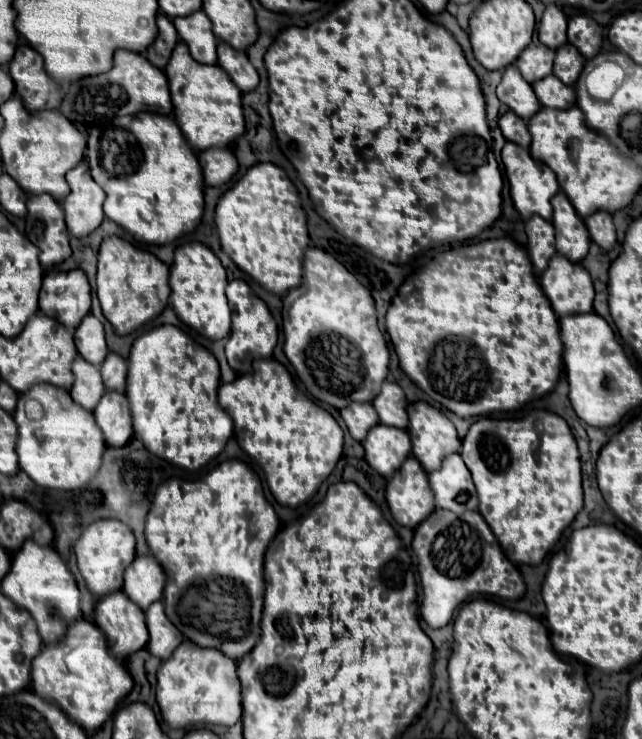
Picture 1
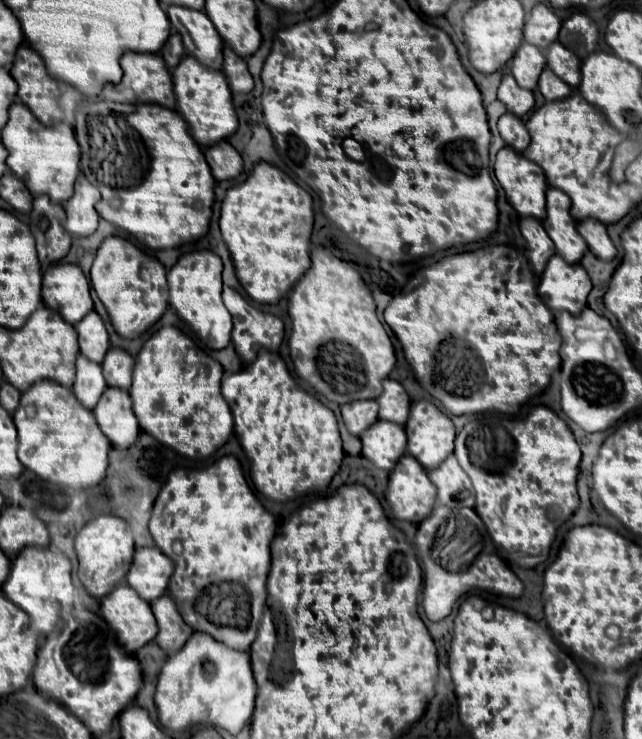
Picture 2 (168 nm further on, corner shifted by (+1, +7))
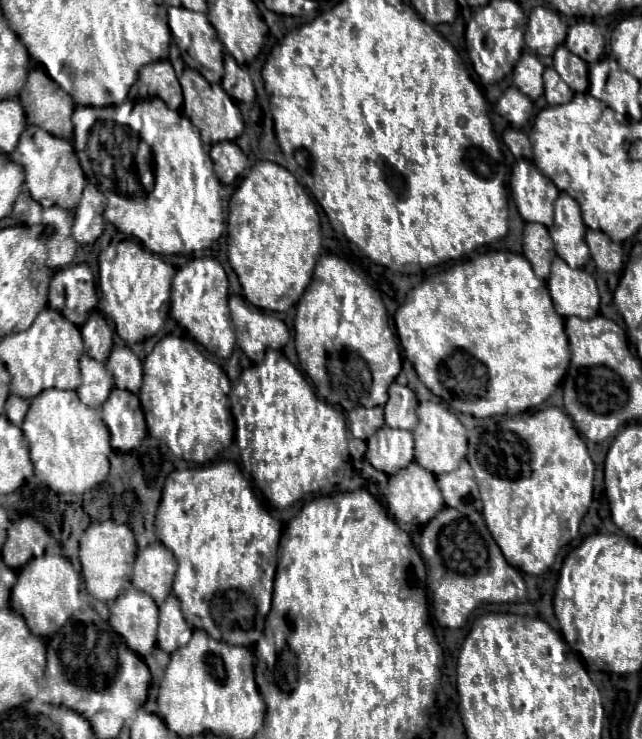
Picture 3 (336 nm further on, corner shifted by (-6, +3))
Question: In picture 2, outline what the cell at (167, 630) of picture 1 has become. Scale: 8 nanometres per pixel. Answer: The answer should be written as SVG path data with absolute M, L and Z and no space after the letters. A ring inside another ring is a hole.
M166 594L156 598L156 602L152 602L152 612L158 622L158 634L156 634L154 642L166 654L178 652L184 646L184 642L192 636L194 630L180 618L176 604Z

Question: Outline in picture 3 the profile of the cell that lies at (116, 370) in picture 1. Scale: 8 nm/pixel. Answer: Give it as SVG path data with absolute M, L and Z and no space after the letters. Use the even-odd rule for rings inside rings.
M115 346L105 366L113 374L117 388L123 388L135 394L139 392L139 386L143 380L143 368L141 368L141 360L131 352L131 348Z

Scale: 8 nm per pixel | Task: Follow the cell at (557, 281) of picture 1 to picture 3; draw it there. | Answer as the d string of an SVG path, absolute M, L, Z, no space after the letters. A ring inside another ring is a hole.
M561 258L551 262L551 276L547 288L553 298L555 312L559 316L593 318L599 312L599 292L591 274L585 270L573 270Z

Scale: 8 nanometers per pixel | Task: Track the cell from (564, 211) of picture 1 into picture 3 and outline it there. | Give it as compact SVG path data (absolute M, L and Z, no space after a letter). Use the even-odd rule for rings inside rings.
M561 192L555 200L555 226L551 228L551 238L555 252L571 268L581 268L589 260L585 230L579 204L569 194Z

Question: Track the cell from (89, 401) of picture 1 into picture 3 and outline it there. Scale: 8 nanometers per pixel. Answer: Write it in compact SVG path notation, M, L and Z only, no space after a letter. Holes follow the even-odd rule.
M83 356L81 358L81 378L83 378L83 382L77 388L81 402L91 408L101 406L113 388L113 382L111 382L111 376L109 376L105 364L101 364L89 356Z

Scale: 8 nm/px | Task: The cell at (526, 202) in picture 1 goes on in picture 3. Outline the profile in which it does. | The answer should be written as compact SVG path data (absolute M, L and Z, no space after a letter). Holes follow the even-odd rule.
M517 160L511 176L511 196L527 222L539 222L547 228L553 226L553 202L559 190L531 160Z

